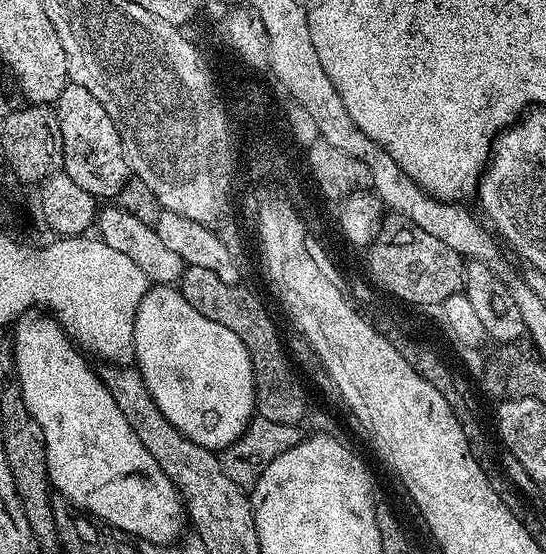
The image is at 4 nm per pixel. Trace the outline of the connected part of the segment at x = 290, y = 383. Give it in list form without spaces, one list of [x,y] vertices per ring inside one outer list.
[[[188,266],[178,283],[181,296],[194,304],[194,308],[198,308],[202,316],[214,320],[214,324],[222,324],[222,328],[230,328],[230,332],[234,332],[234,336],[238,336],[238,340],[246,344],[246,352],[252,365],[252,378],[256,382],[255,413],[266,420],[274,420],[274,424],[300,426],[305,421],[301,415],[304,400],[292,375],[288,374],[280,346],[277,346],[276,340],[281,331],[272,323],[272,318],[268,315],[267,308],[260,303],[259,296],[243,290],[242,287],[240,284],[226,284],[224,280],[214,276],[210,268],[197,266]]]

